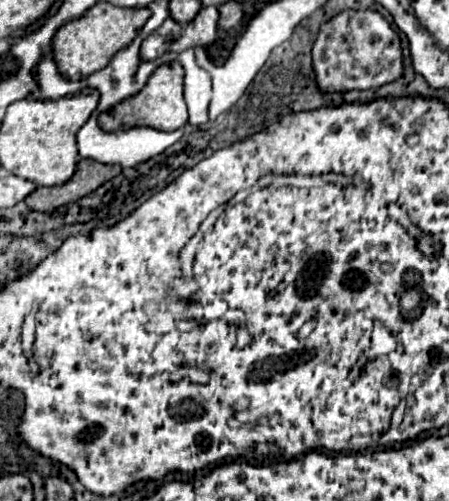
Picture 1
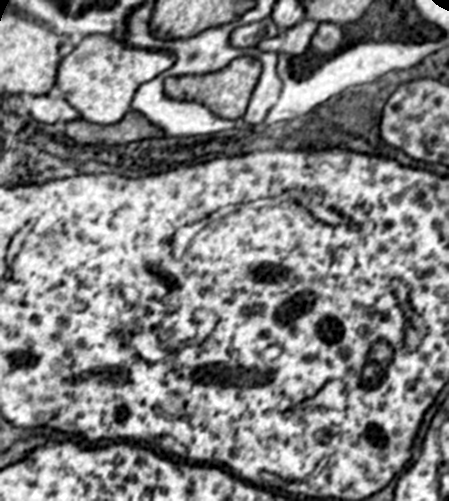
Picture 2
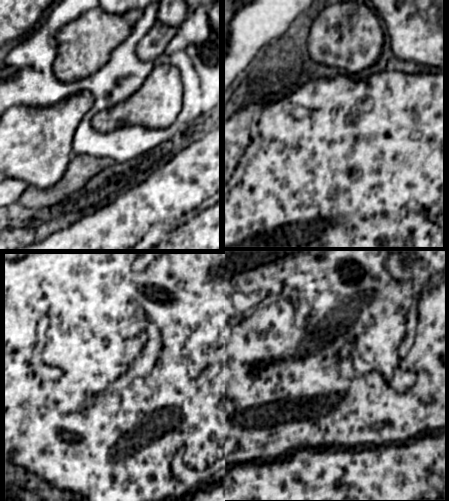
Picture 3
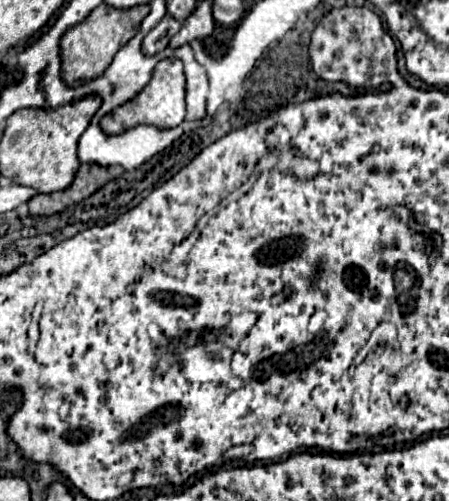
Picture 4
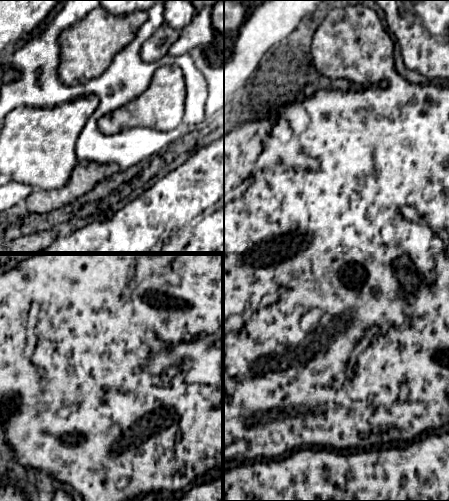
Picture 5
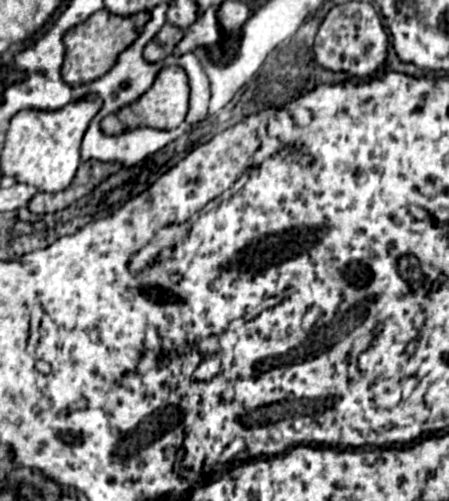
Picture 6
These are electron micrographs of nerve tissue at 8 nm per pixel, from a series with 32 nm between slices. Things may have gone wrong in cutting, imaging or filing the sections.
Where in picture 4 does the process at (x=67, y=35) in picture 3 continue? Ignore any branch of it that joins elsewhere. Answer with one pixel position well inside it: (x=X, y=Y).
(x=89, y=49)

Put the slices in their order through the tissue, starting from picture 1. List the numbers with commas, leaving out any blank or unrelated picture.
1, 2, 4, 5, 6, 3

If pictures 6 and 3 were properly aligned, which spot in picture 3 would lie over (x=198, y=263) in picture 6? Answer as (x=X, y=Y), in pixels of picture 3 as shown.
(x=204, y=266)

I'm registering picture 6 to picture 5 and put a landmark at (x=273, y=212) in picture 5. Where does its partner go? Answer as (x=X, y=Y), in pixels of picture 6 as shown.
(x=271, y=210)

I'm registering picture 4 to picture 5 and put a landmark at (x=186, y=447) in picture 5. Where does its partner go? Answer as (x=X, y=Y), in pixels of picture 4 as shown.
(x=187, y=444)

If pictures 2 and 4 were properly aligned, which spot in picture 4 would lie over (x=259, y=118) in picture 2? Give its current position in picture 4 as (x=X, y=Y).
(x=201, y=113)

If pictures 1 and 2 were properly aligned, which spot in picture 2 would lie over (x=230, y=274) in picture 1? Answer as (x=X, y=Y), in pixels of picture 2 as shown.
(x=219, y=273)

